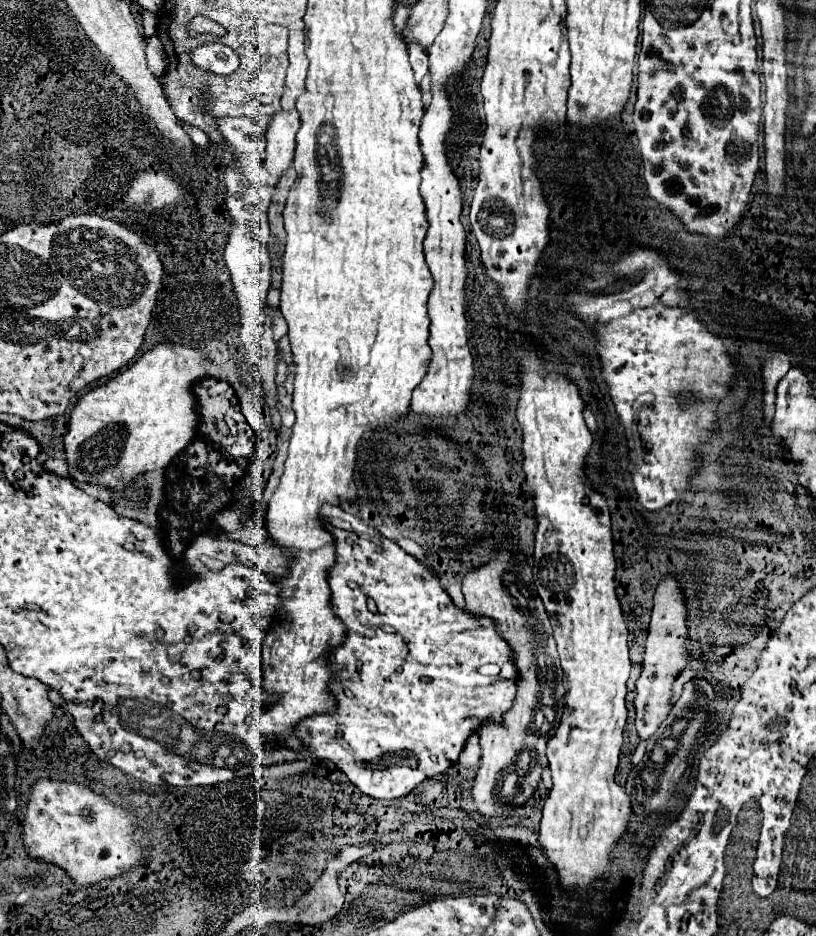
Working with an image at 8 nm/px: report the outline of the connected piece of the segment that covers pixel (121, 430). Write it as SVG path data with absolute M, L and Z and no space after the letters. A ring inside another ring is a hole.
M162 343L146 351L130 369L110 379L106 385L92 389L76 403L70 415L70 429L64 437L68 477L78 483L94 483L112 491L124 491L136 483L136 477L164 469L190 439L198 427L198 413L192 395L192 383L206 377L204 353L190 349L188 345Z

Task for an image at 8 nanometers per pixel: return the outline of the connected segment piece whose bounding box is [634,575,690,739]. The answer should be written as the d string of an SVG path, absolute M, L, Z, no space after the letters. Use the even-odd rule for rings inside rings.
M666 575L656 593L654 593L654 611L648 627L646 637L646 653L644 653L644 665L640 679L636 683L638 695L634 699L636 707L636 731L640 739L650 739L660 723L670 713L670 697L672 697L672 683L676 681L678 673L686 667L690 661L686 653L686 605L680 591L678 581L672 575Z

